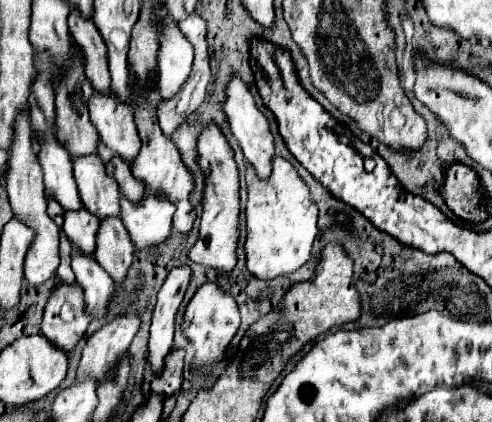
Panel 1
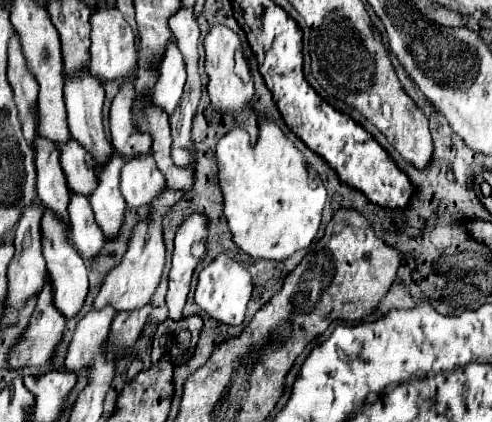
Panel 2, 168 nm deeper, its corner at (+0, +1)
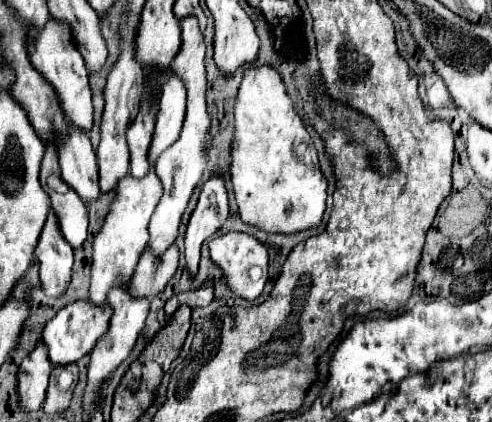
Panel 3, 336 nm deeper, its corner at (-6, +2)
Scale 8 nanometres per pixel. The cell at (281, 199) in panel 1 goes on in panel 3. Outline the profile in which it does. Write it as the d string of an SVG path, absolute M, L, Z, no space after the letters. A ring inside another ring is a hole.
M250 64L234 104L236 140L230 178L240 216L264 232L298 232L316 228L326 210L326 178L302 118L294 110L282 76L270 64Z

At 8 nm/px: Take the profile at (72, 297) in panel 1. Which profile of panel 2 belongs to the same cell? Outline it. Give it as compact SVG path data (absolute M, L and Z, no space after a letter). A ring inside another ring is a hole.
M46 209L46 215L42 217L42 235L44 235L44 259L46 259L46 277L54 291L54 307L62 311L64 319L74 319L80 309L84 307L86 295L88 295L88 267L84 259L76 253L72 243L68 241L68 229L66 225L58 223L52 211Z

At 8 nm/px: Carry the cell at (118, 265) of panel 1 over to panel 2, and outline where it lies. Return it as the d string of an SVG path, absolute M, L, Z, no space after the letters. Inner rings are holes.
M112 153L112 159L102 167L102 171L98 171L98 189L90 197L90 205L94 207L94 219L108 241L120 235L124 223L126 203L118 189L122 165L124 161L120 159L120 155Z

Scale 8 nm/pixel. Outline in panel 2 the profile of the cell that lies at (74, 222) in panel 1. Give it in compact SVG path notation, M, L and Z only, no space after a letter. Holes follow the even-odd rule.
M70 139L70 143L66 143L60 151L60 163L66 175L66 185L70 187L70 193L86 195L86 199L90 199L90 195L94 193L94 187L98 187L92 155L86 153L74 139Z

